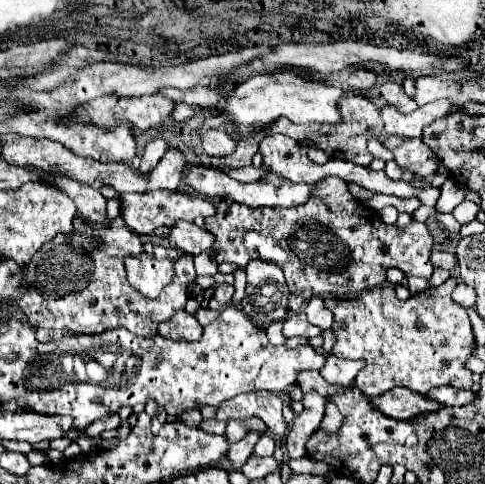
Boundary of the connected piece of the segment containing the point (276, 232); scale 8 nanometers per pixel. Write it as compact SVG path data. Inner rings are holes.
M324 177L324 179L320 179L316 185L310 185L310 187L316 187L316 189L314 189L314 197L310 197L310 201L306 201L306 205L296 205L296 207L288 207L288 209L284 209L284 207L258 207L258 209L252 209L252 207L246 207L246 205L238 205L236 201L216 199L216 201L214 201L214 207L218 209L218 213L216 213L214 217L206 217L206 219L204 219L204 227L206 227L210 233L214 233L214 237L216 237L216 241L214 241L212 249L210 249L210 251L212 251L212 255L210 255L212 261L216 261L216 263L226 263L226 261L230 261L230 263L240 265L242 269L248 265L250 259L270 261L270 263L278 265L278 267L284 271L286 285L288 285L288 289L290 289L290 301L288 301L288 309L290 309L290 311L300 311L312 297L322 297L322 295L324 295L324 297L338 297L338 299L342 299L342 297L358 297L358 295L362 295L362 293L366 293L366 291L370 291L370 289L382 285L382 283L386 281L386 269L390 269L390 267L396 267L396 269L404 271L408 277L410 277L410 275L418 275L418 277L430 279L430 275L432 275L434 269L432 269L432 263L430 263L428 257L430 257L430 249L432 249L434 239L432 239L432 235L430 235L430 231L428 231L428 227L426 227L424 223L418 223L418 221L412 219L406 227L386 225L374 209L364 207L358 199L352 197L352 193L350 193L348 187L346 187L346 181L342 181L340 177Z

